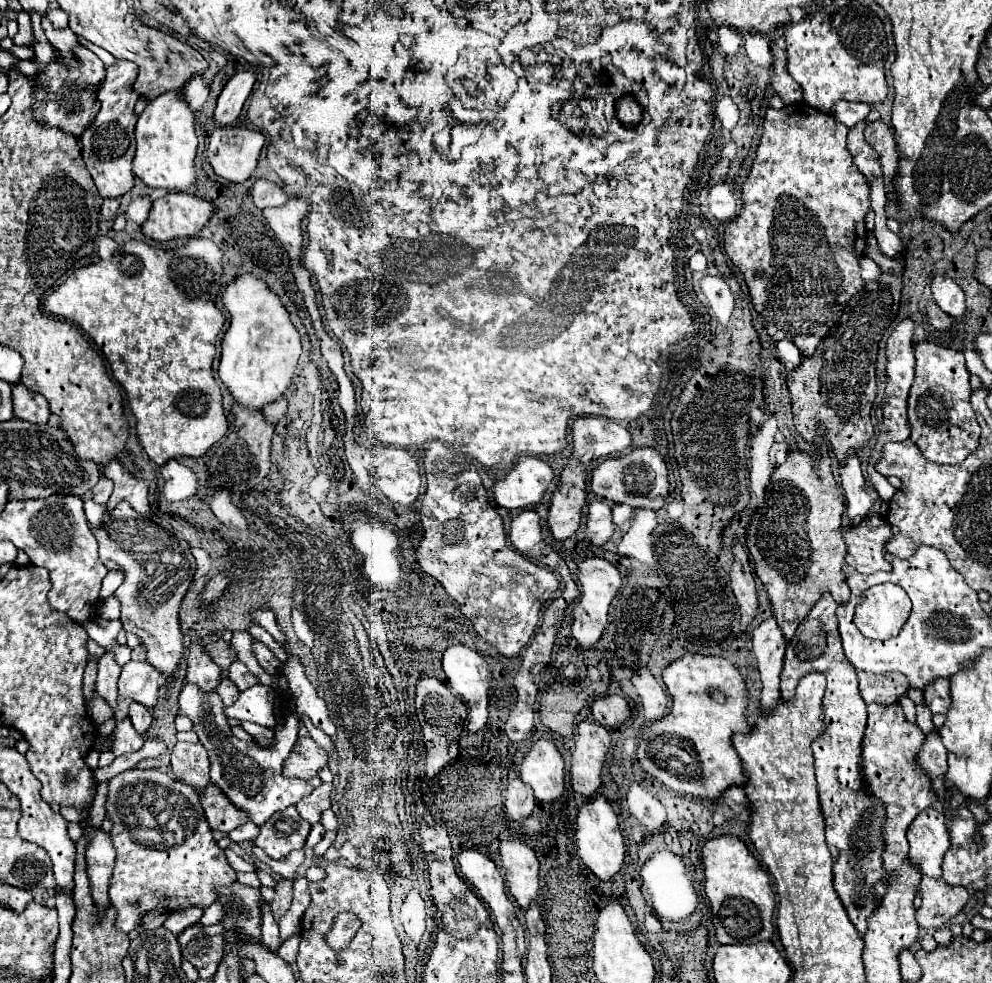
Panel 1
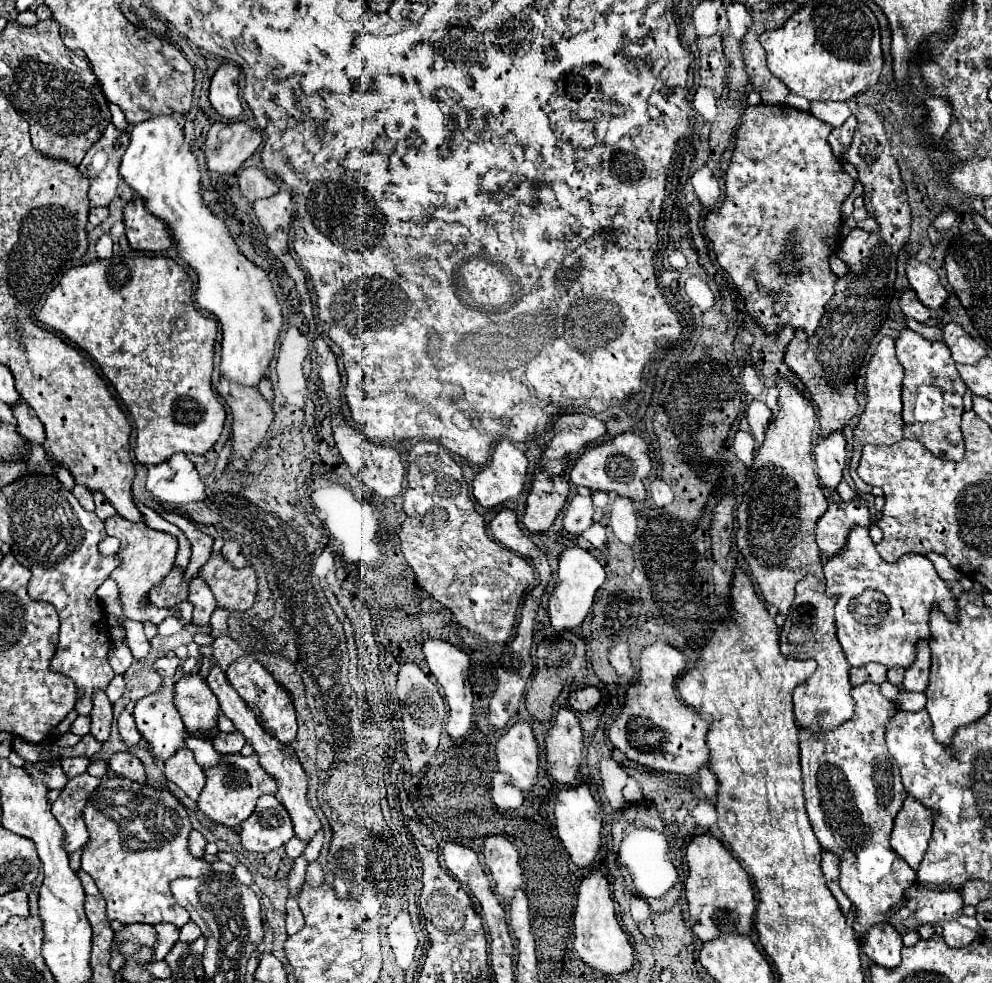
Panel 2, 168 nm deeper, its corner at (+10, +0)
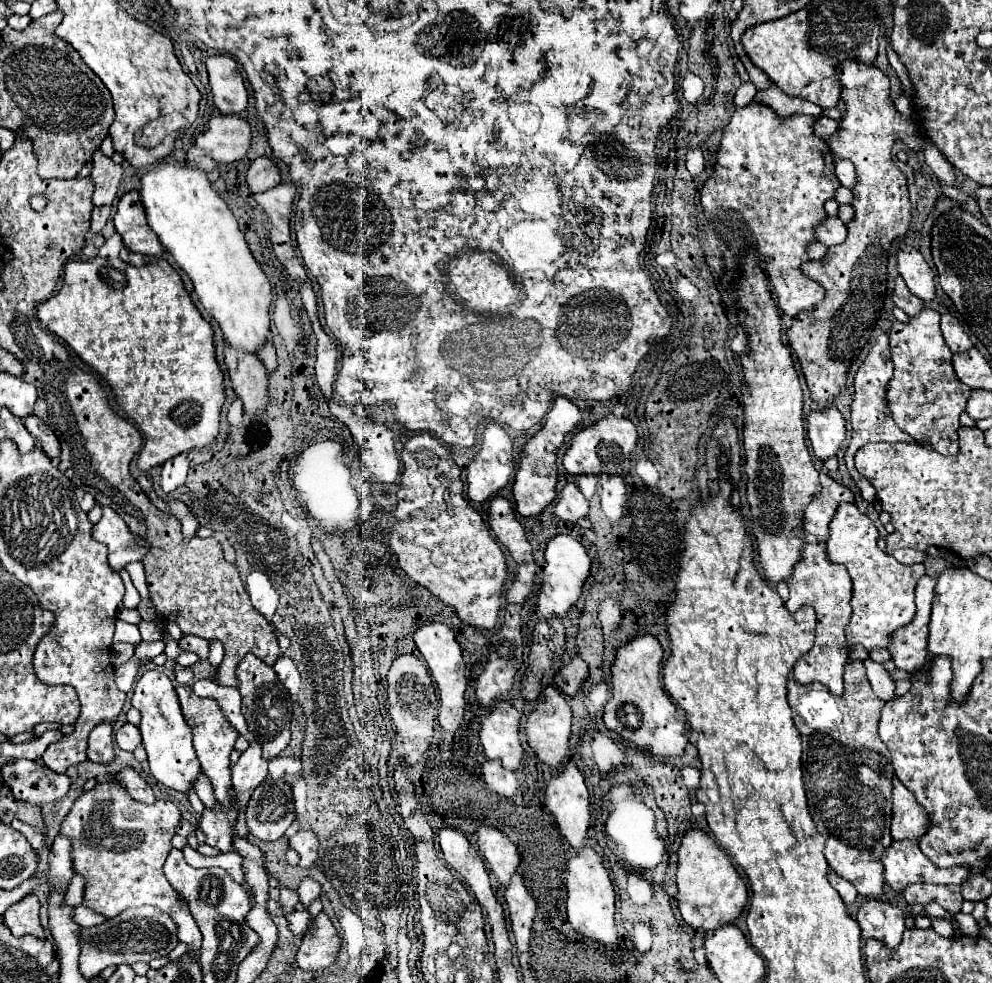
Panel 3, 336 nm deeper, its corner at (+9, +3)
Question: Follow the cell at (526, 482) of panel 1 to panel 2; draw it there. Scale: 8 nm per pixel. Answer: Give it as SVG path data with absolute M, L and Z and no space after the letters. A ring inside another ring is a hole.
M500 440L494 446L488 464L472 480L476 502L484 508L492 508L506 500L514 500L524 488L526 470L526 456L510 440Z

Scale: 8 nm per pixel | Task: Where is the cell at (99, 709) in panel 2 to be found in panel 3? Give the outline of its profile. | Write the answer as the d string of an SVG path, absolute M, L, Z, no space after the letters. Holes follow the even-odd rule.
M101 721L89 733L87 757L95 763L109 763L113 759L113 725L109 721Z

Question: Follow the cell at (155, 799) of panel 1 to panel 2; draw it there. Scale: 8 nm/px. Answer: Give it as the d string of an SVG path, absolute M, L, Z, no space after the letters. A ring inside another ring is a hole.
M114 776L100 782L92 798L88 798L82 818L90 836L88 844L82 850L82 870L94 878L98 890L102 892L106 900L108 920L118 920L122 924L170 922L176 928L182 928L188 922L188 912L180 908L180 904L174 900L170 892L170 880L182 876L210 874L210 866L206 860L194 858L188 852L188 834L192 830L192 822L180 800L168 790L156 790L150 784L140 786L138 782Z

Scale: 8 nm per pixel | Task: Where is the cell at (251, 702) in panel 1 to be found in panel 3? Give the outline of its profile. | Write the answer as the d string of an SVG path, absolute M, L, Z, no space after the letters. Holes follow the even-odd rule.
M153 671L153 675L141 675L141 679L135 685L131 703L141 713L139 729L143 735L143 747L149 757L151 775L159 783L177 789L181 793L187 793L189 785L195 783L201 767L191 743L191 727L185 723L171 679L159 671Z

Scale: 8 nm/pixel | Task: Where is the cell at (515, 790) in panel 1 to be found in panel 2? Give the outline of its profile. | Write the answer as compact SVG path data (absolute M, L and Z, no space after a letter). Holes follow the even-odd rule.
M494 772L492 776L492 800L500 810L518 808L524 802L524 796L516 786L510 784L510 778L502 772Z

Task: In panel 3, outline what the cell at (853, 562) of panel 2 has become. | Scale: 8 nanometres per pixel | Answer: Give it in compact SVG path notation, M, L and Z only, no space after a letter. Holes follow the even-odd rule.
M851 503L841 505L837 509L837 515L833 517L833 523L829 525L829 529L831 529L831 533L829 533L829 541L827 541L827 559L831 563L845 565L849 575L851 575L851 581L853 581L853 597L851 597L853 615L851 615L851 621L849 621L849 627L847 627L849 643L851 645L863 645L867 651L871 651L875 647L885 647L887 649L891 645L891 635L899 627L905 627L907 623L911 623L913 617L915 617L915 585L927 573L925 565L915 563L915 565L907 567L907 565L901 565L895 557L885 555L877 547L877 539L879 539L877 527L873 525L873 521L867 515L863 515Z

